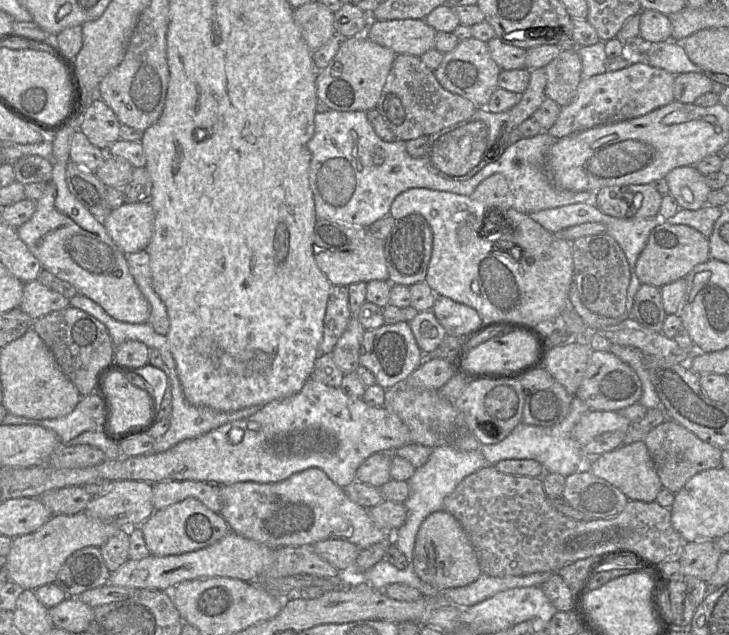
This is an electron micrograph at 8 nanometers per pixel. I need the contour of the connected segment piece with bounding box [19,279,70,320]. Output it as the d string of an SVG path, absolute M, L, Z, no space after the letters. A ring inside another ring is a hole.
M37 279L24 283L19 308L33 320L69 306L70 299L41 284Z

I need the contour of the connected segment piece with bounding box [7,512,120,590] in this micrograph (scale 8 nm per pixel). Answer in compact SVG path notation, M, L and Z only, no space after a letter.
M79 512L74 515L57 514L33 533L13 538L7 557L7 581L21 586L24 590L35 590L54 583L66 559L75 551L85 547L100 548L120 530L115 524L104 523Z

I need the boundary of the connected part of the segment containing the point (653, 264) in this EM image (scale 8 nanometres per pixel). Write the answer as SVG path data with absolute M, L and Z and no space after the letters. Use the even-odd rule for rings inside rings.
M661 223L650 233L641 251L635 270L641 284L663 287L679 279L685 279L697 265L710 258L709 240L699 231L687 225Z

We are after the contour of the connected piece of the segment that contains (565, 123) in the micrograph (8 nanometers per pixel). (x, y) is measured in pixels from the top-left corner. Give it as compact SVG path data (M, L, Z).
M643 62L631 63L617 71L582 80L572 101L561 108L558 119L547 132L560 139L590 128L644 116L674 101L675 75Z

